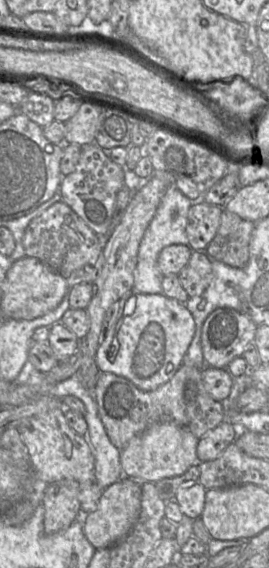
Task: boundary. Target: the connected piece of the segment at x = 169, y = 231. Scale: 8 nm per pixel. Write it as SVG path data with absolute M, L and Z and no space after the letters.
M170 186L156 210L145 234L141 240L137 267L134 275L133 292L139 294L161 294L163 275L158 268L158 257L160 252L171 245L188 245L189 241L186 233L187 218L193 201L185 196L175 186Z

